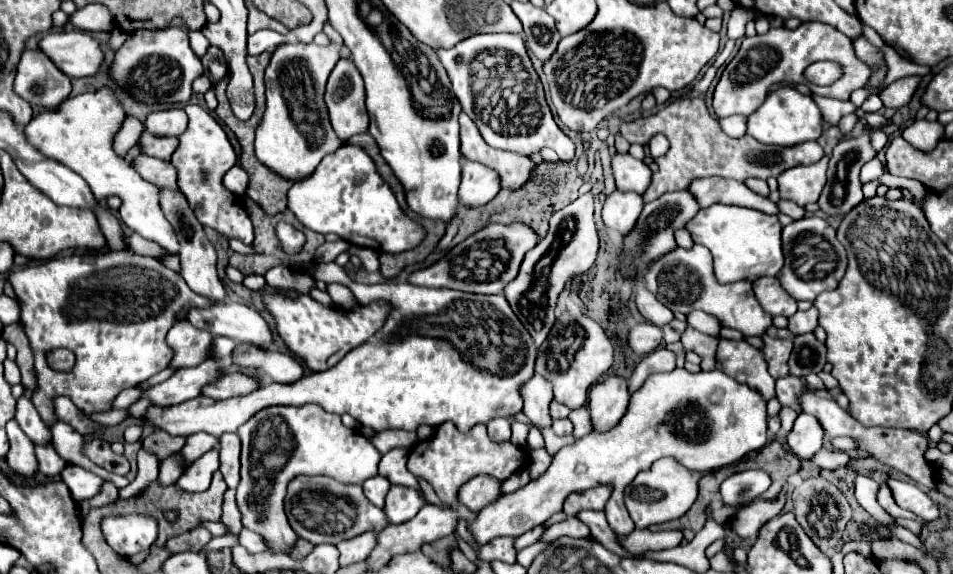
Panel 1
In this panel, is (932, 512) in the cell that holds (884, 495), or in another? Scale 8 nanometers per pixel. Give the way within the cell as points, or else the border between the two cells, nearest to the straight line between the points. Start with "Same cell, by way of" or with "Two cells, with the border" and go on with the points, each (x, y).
Two cells, with the border (886, 478), (896, 503), (900, 507), (915, 513), (919, 520)

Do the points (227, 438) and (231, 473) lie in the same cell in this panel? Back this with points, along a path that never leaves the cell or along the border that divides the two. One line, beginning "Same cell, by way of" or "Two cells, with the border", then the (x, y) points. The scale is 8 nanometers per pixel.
Same cell, by way of (234, 470)

